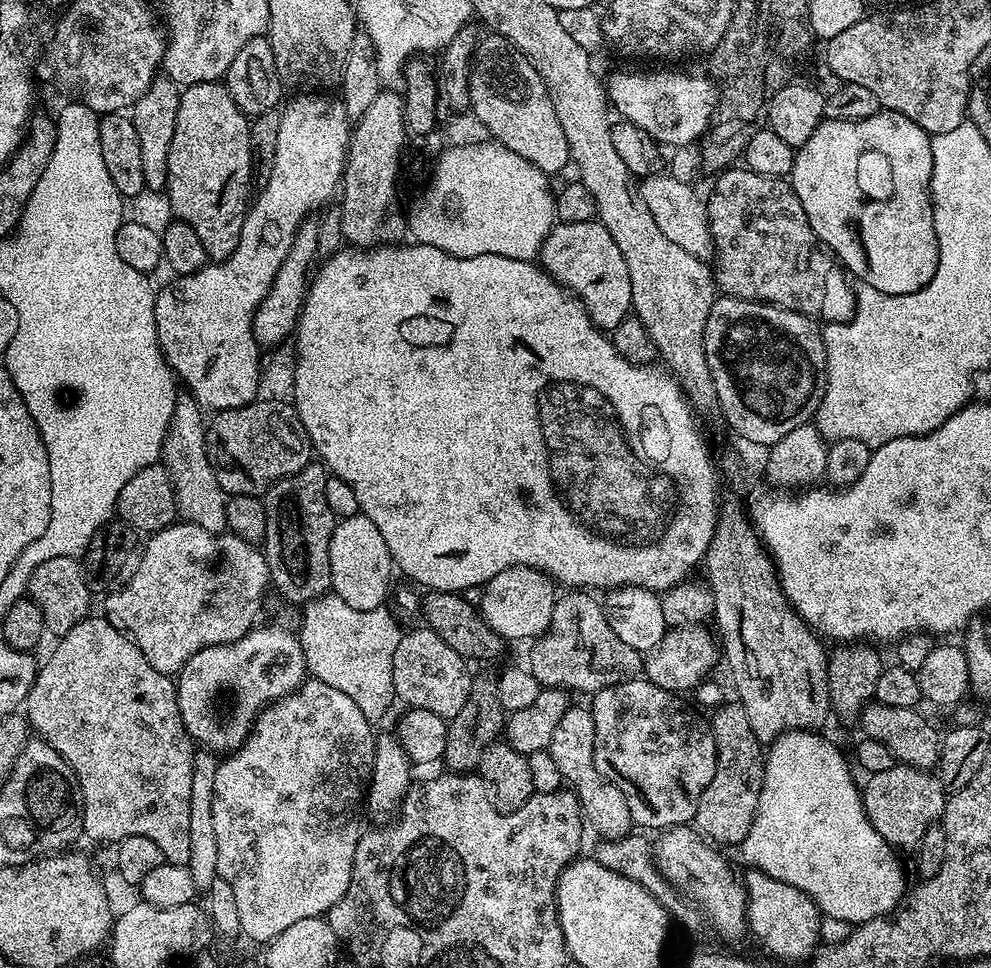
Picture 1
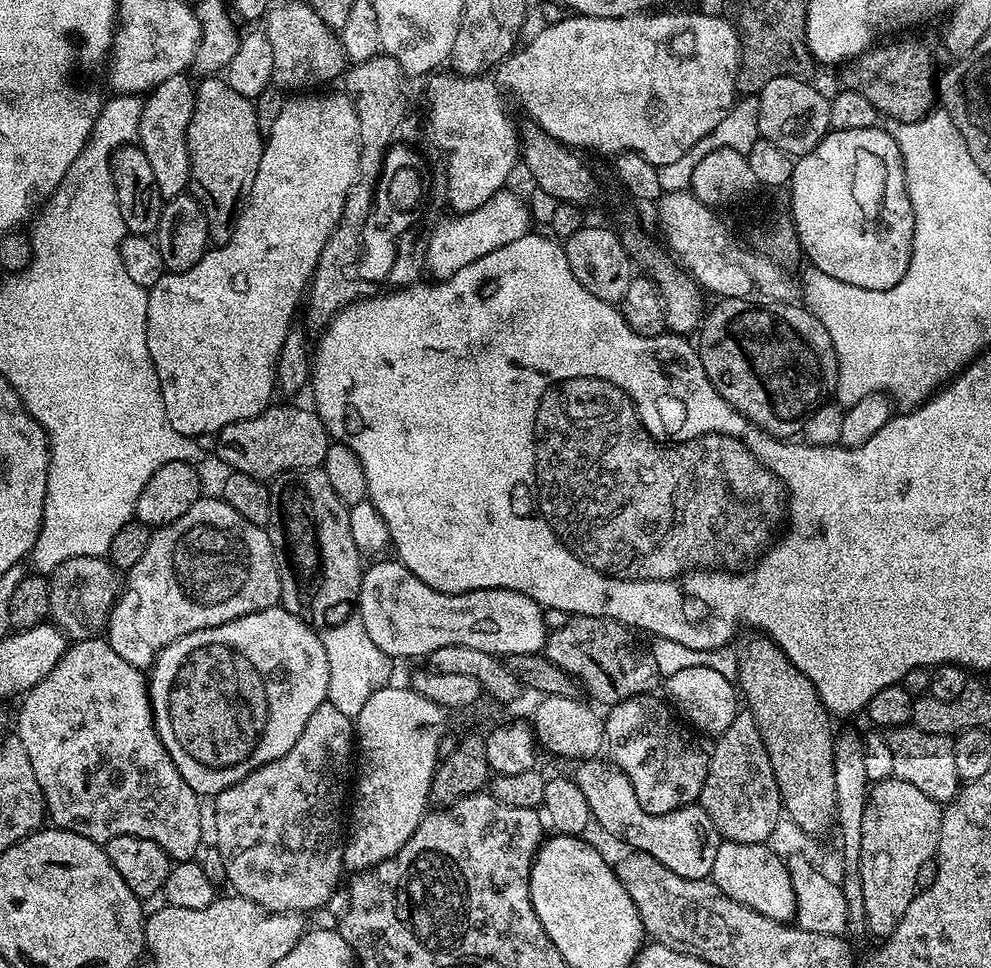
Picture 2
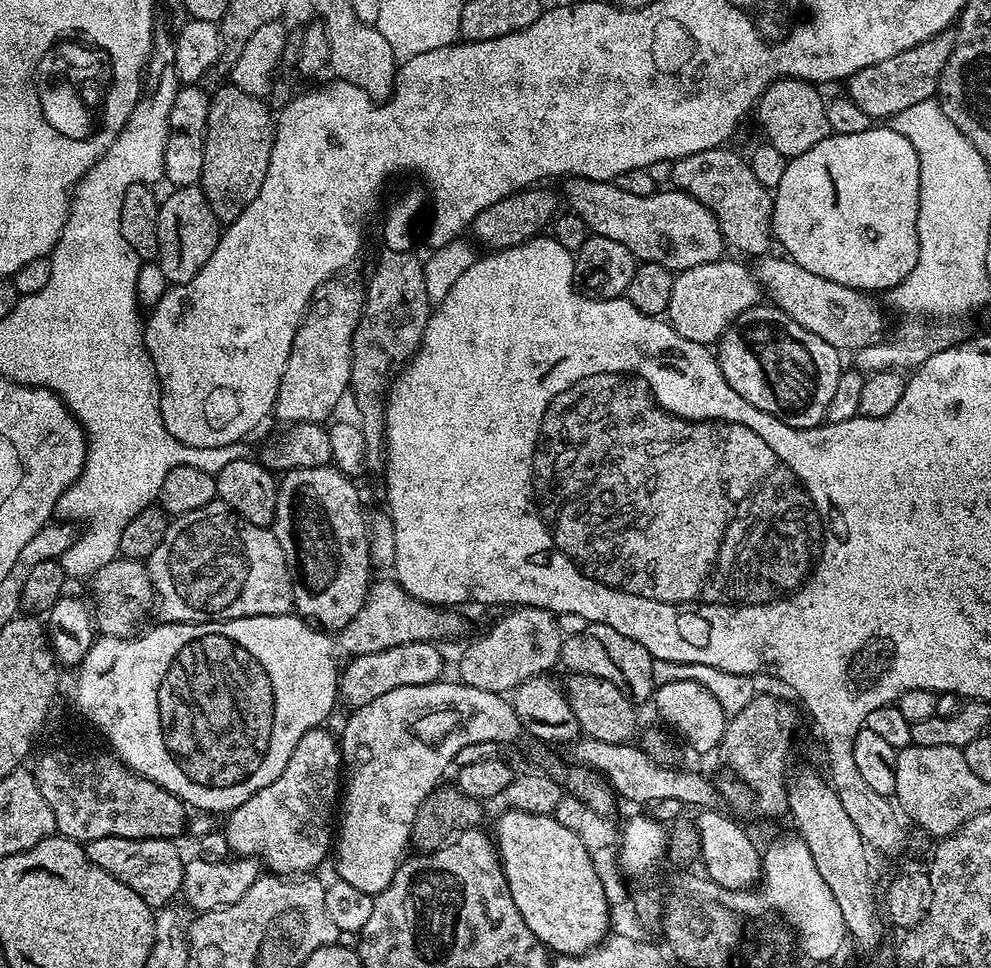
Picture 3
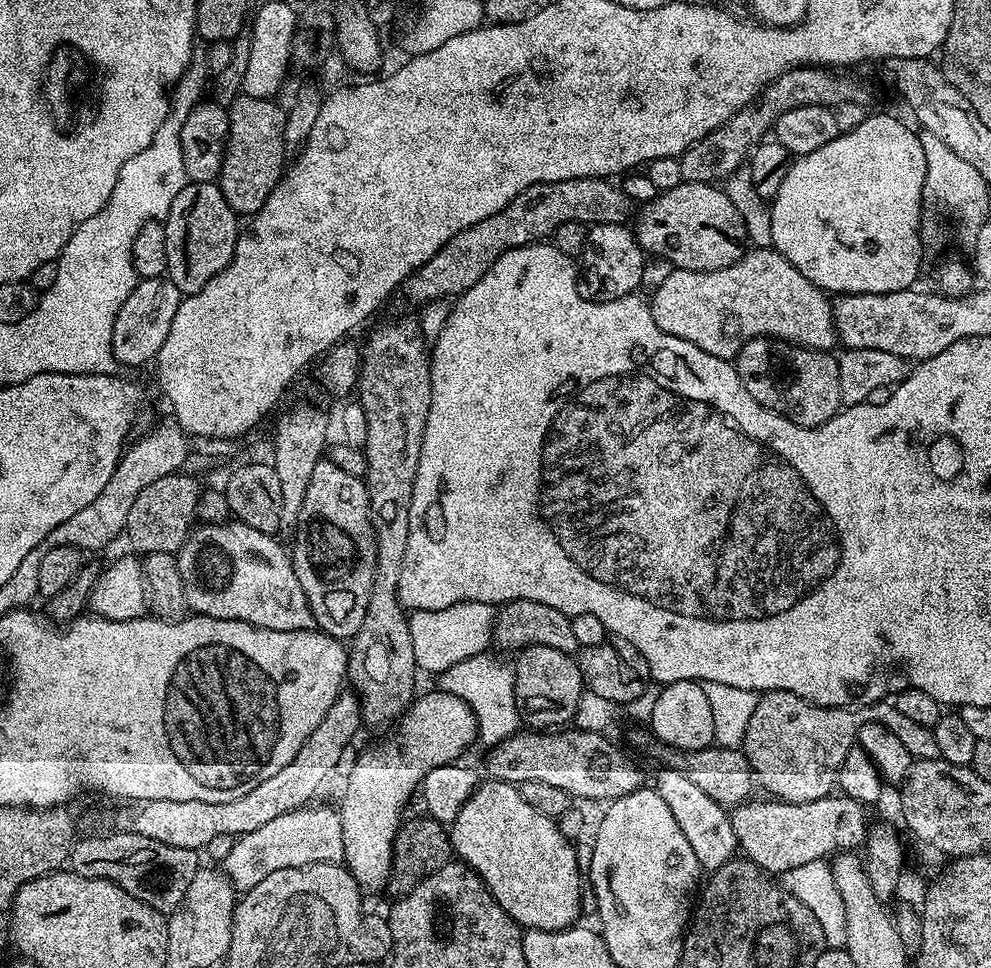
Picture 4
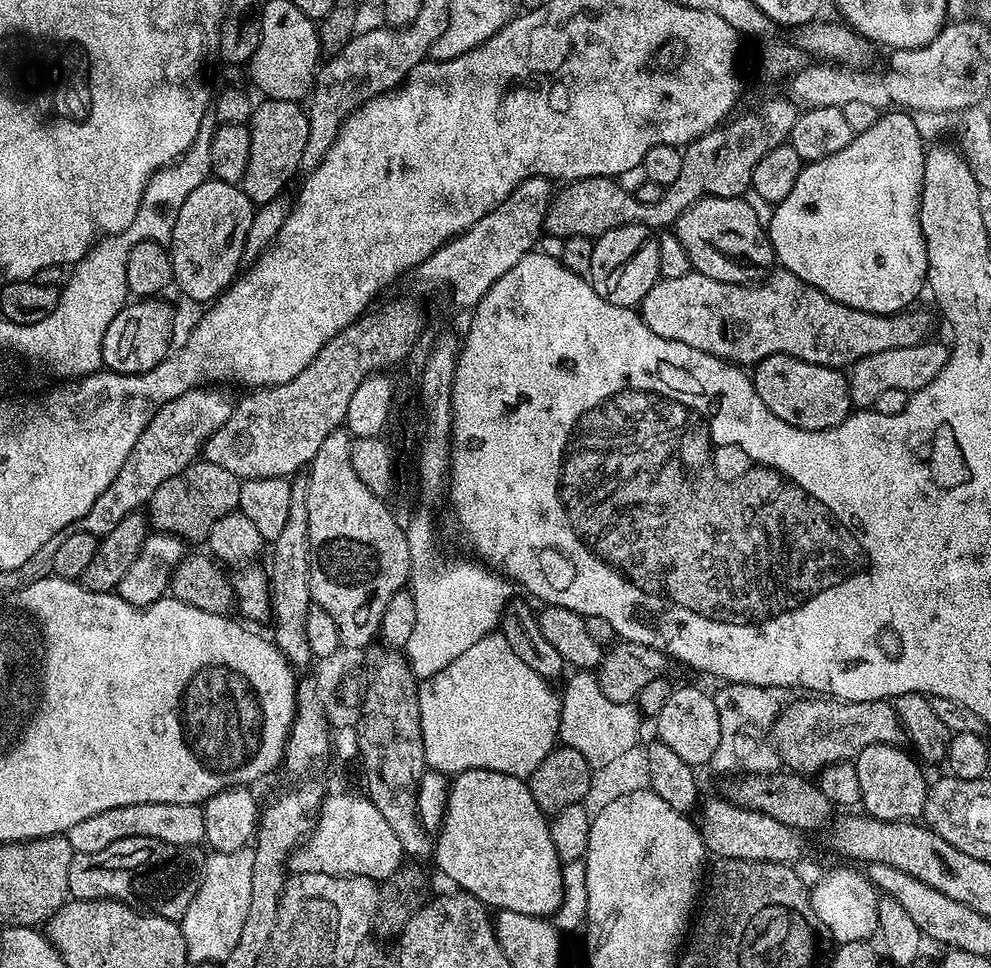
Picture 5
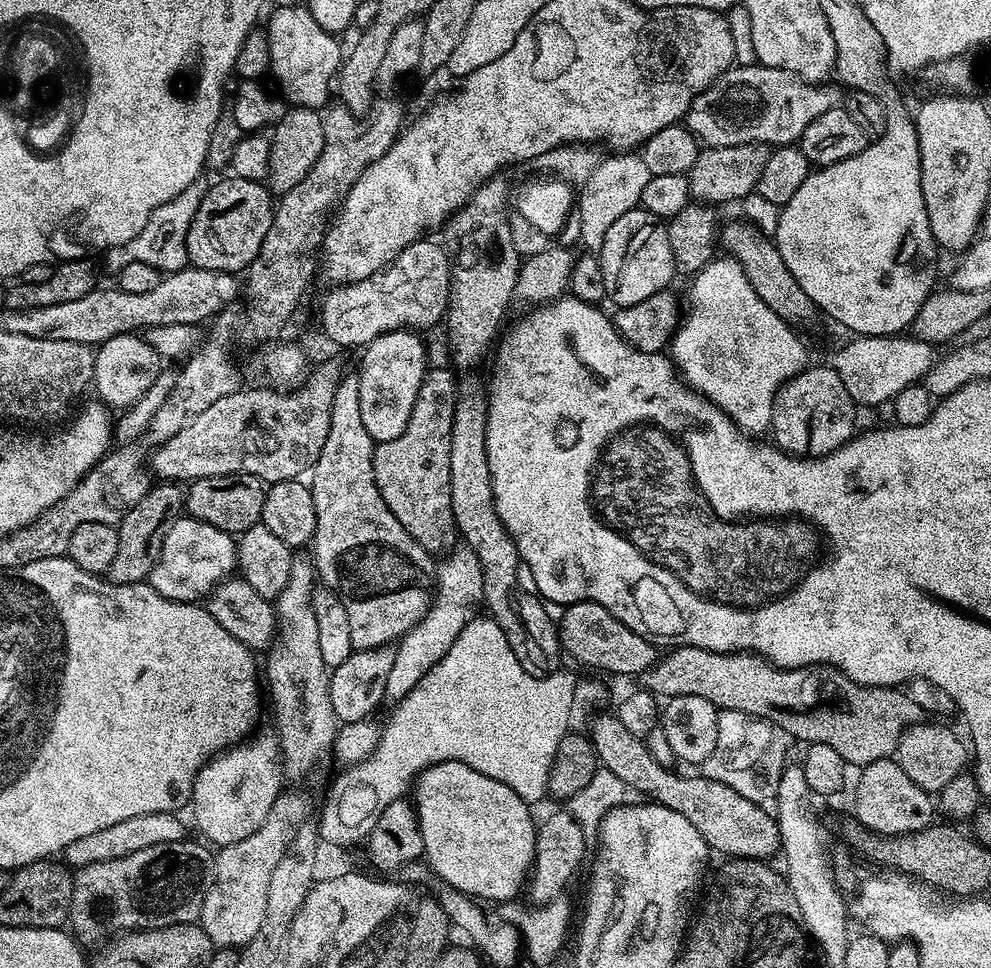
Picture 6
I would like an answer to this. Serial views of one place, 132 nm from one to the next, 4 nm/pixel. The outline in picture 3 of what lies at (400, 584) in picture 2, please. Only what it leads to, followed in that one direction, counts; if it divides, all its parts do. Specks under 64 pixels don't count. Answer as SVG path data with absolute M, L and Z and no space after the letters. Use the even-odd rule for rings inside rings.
M395 579L380 580L371 585L362 610L338 633L340 648L349 657L374 654L390 646L402 646L402 642L426 640L441 642L456 636L464 628L464 620L459 611L444 606L427 604L411 596Z

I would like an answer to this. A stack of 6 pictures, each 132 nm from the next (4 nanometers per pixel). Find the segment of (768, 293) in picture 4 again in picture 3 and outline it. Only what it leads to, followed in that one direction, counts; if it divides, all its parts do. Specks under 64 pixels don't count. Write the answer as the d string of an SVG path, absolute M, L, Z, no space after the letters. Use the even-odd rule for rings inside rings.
M728 259L687 268L673 279L666 319L682 338L705 346L715 345L742 313L761 303L762 289L755 271Z

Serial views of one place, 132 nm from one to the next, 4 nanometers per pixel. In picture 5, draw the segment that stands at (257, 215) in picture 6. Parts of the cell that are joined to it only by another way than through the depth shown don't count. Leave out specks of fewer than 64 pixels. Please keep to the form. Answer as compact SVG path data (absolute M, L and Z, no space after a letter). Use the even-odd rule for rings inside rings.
M209 178L198 190L190 190L182 210L178 210L170 241L175 287L180 287L190 299L205 302L227 292L241 271L240 260L245 259L246 233L250 231L253 211L252 200L239 184Z

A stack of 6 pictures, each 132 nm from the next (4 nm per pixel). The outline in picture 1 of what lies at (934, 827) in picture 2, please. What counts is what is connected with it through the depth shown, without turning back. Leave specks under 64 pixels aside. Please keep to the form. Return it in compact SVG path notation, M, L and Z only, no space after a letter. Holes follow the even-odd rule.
M897 762L890 770L873 772L867 779L862 784L862 795L866 818L870 818L874 830L878 830L884 841L897 850L916 850L926 830L944 814L946 789L939 775Z

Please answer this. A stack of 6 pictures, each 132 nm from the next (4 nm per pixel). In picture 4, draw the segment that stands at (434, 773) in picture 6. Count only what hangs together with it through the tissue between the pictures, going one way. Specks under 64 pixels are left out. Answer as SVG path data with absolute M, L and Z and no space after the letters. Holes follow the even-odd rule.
M485 779L480 787L477 788L476 793L462 806L462 810L458 810L456 821L450 825L450 839L455 855L484 879L484 885L488 887L490 894L498 902L498 906L502 906L502 910L506 910L506 914L510 914L510 918L514 918L517 924L525 929L541 928L542 930L553 932L554 930L573 927L579 921L576 919L580 916L580 880L582 884L582 869L580 869L576 861L576 849L573 841L562 835L557 821L553 817L546 814L538 814L538 810L534 810L534 806L530 806L530 802L526 802L522 798L517 785L508 784L505 780Z

